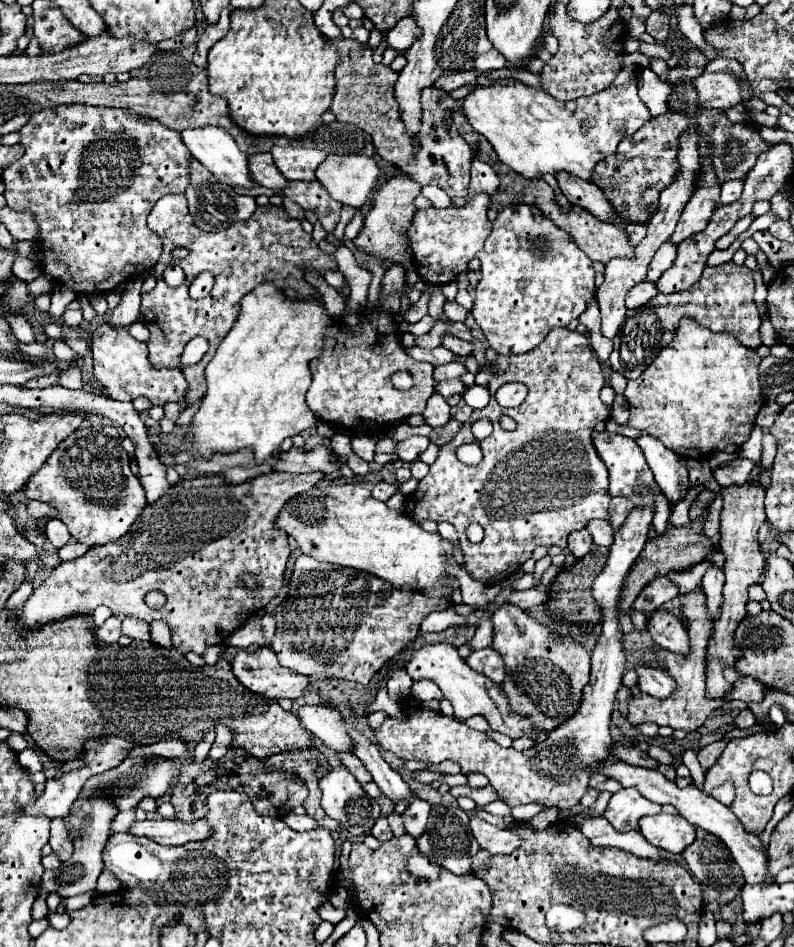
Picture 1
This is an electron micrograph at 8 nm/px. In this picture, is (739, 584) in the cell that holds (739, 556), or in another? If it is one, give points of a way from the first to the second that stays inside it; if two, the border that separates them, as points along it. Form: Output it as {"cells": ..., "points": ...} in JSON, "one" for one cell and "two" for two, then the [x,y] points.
{"cells":"one","points":[[731,572]]}

